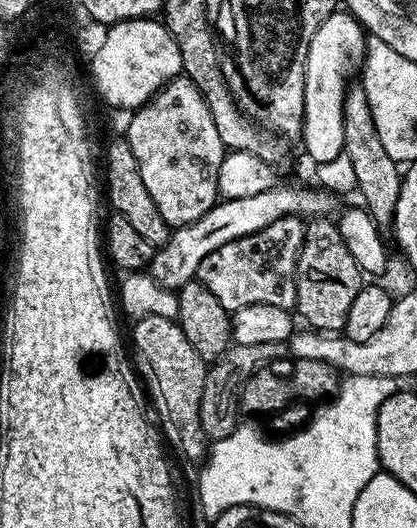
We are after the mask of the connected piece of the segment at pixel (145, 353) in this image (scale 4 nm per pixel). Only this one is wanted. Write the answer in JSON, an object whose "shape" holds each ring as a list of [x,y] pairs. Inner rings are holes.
{"shape":[[[148,315],[137,318],[134,325],[134,361],[150,388],[154,409],[162,420],[161,432],[170,440],[169,448],[187,457],[190,461],[201,462],[208,453],[208,438],[200,421],[200,399],[204,395],[204,383],[208,372],[207,362],[188,343],[177,320],[172,317]]]}

